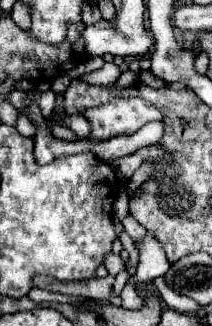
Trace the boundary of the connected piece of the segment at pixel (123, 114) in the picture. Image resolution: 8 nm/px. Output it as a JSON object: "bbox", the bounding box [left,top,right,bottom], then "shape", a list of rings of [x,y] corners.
{"bbox":[83,97,163,141],"shape":[[[115,97],[105,105],[83,109],[91,123],[91,141],[107,141],[119,135],[133,135],[149,121],[163,121],[163,111],[139,97]]]}

